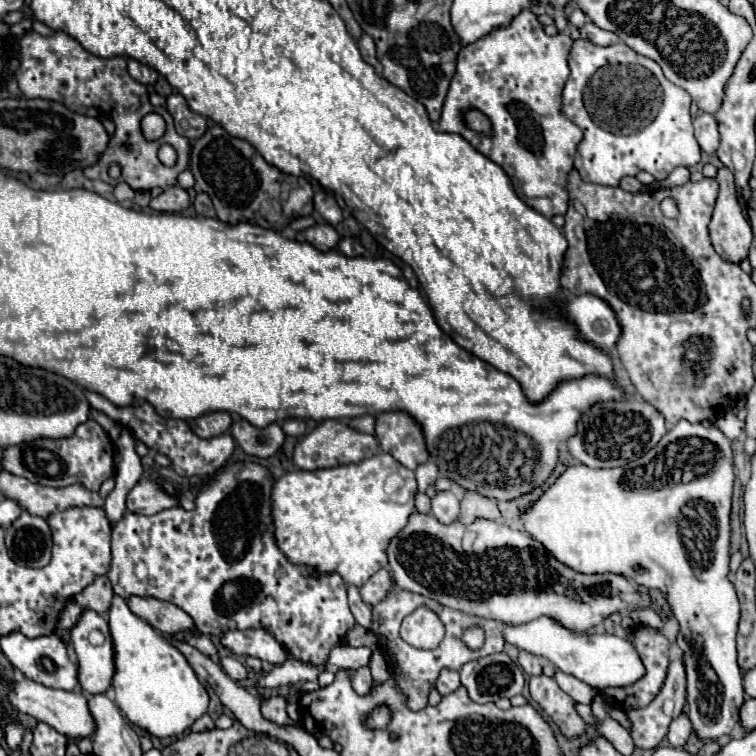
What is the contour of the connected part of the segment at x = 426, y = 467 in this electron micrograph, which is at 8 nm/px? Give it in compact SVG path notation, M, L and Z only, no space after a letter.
M428 460L416 468L416 480L418 480L418 492L426 492L428 486L434 484L438 478L438 468L434 468L434 462Z

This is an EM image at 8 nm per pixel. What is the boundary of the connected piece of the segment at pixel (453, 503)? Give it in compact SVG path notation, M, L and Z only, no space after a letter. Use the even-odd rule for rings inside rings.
M438 492L432 498L432 516L438 522L450 524L458 518L458 514L460 514L460 504L452 492Z

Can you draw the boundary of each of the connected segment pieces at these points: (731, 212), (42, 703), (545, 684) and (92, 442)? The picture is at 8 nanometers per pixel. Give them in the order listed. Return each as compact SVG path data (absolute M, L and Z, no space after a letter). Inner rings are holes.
M720 166L716 182L720 190L708 226L710 240L714 250L724 260L740 262L742 258L748 258L748 248L752 244L752 228L740 208L734 186L734 174L726 166Z
M24 678L20 682L8 682L8 702L22 714L30 714L40 722L46 722L48 726L56 728L58 732L70 736L70 738L90 738L90 732L94 732L94 722L90 720L88 712L88 702L86 698L74 690L74 692L64 692L64 690L54 690L46 688L30 678Z
M544 674L530 678L530 694L542 710L560 726L566 736L580 736L586 728L584 720L574 710L574 700L558 688L554 678Z
M88 418L68 438L38 438L20 446L4 448L2 468L44 486L82 484L84 488L98 492L100 484L114 476L114 442L96 420Z

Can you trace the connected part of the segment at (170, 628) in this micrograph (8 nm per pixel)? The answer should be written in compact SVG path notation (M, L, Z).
M130 596L126 600L126 604L136 616L146 620L150 626L160 630L162 634L196 630L194 620L190 620L190 616L186 612L182 612L178 606L174 606L170 602L150 598L150 596L144 596L144 598L142 596Z

